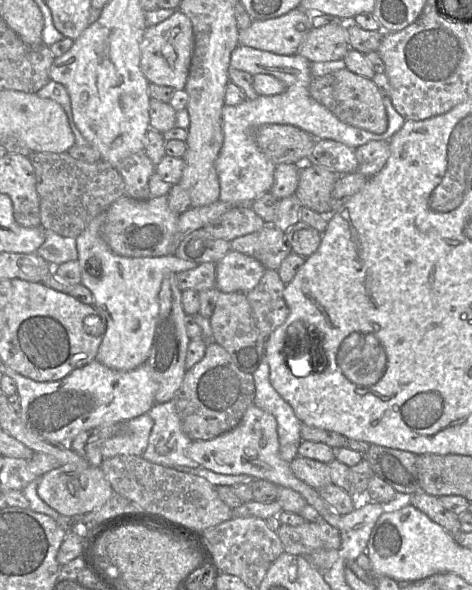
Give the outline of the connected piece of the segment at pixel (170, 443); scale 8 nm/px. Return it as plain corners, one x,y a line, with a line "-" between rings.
174,398
155,404
148,415
153,419
154,425
147,448
141,457
172,469
174,466
199,467
200,465
187,455
192,440
182,428

